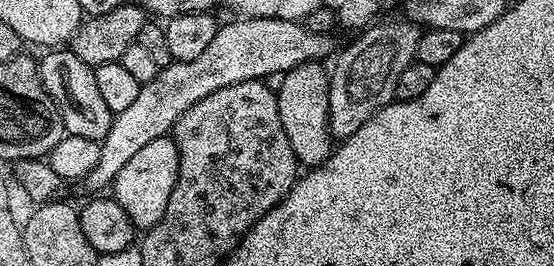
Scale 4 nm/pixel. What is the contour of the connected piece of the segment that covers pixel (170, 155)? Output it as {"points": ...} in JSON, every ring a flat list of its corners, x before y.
{"points":[[171,135,154,138,147,146,142,146,122,170,118,170,114,185,114,199,120,203,122,210,130,214,137,229,152,228,166,210,166,202,170,202,170,194,174,190,176,180,180,177,180,151]]}

